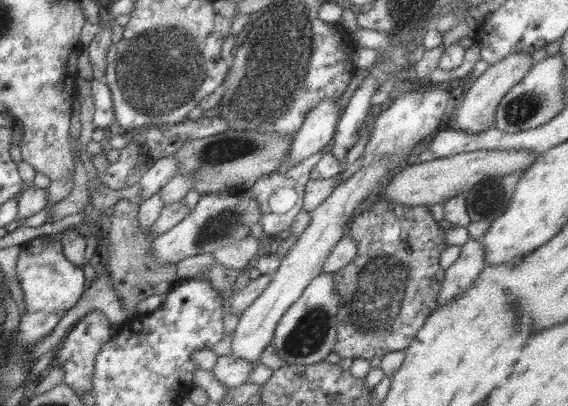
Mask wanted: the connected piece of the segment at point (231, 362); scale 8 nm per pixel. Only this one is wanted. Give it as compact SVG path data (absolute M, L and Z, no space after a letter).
M230 353L217 356L213 368L210 370L211 375L225 387L239 386L247 381L247 376L252 370L252 367L257 366L259 363L253 361L241 361L237 357L233 357Z

